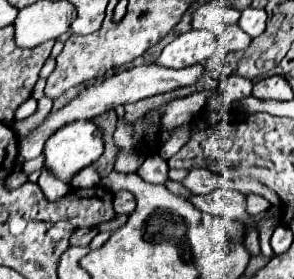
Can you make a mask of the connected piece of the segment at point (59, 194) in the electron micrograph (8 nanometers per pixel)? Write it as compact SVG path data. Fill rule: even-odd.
M46 167L42 168L38 185L49 201L57 201L71 191L71 187L56 178Z

